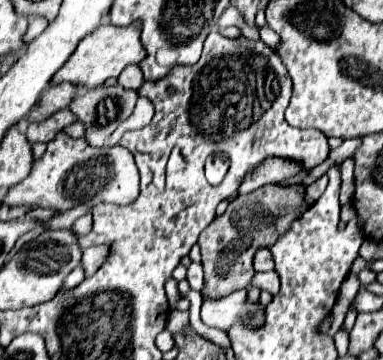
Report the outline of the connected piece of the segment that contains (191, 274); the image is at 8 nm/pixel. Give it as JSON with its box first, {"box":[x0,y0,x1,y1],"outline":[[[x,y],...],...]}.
{"box":[187,262,204,291],"outline":[[[192,262],[187,269],[187,281],[193,290],[202,291],[204,288],[204,275],[202,265]]]}

